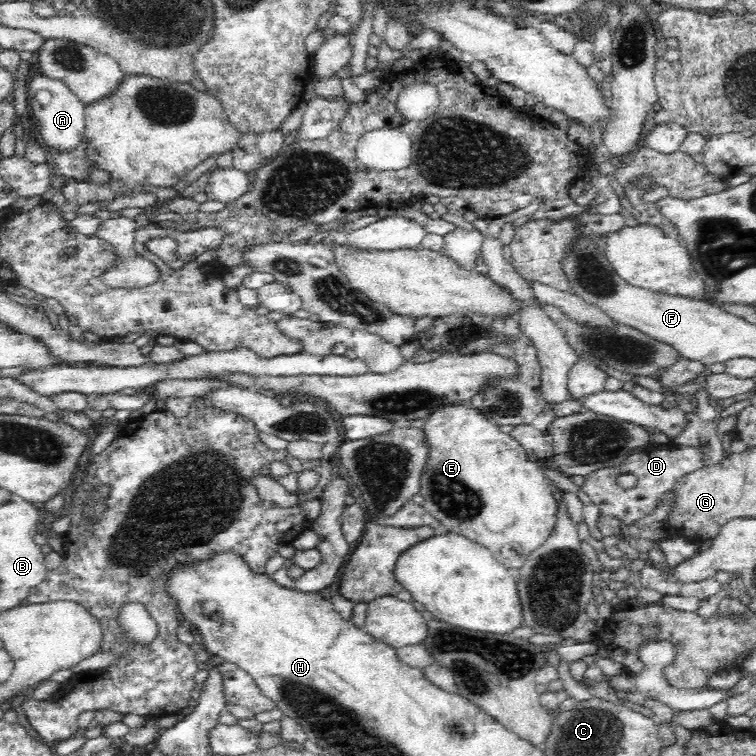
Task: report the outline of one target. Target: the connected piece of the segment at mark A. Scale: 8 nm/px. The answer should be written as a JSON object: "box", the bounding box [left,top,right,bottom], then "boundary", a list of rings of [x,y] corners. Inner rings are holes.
{"box":[26,74,86,150],"boundary":[[[40,74],[32,78],[29,84],[27,84],[26,89],[31,104],[28,120],[38,125],[36,131],[41,144],[50,148],[72,150],[85,134],[86,106],[82,104],[82,101],[70,90],[70,87],[68,87],[64,81],[58,78],[52,78],[48,75]],[[40,90],[50,94],[50,100],[48,100],[45,105],[33,98]]]}

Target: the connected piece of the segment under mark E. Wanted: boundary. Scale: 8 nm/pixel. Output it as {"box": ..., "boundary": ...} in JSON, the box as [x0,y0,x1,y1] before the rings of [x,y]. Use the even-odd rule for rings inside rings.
{"box":[421,404,560,572],"boundary":[[[465,404],[456,407],[447,407],[438,410],[426,422],[426,434],[431,442],[432,458],[428,461],[427,470],[421,479],[421,496],[425,498],[422,506],[433,516],[437,518],[441,531],[457,534],[458,536],[467,538],[477,545],[489,550],[497,559],[497,561],[507,569],[515,572],[524,566],[528,556],[538,550],[554,534],[556,524],[558,524],[560,502],[558,493],[546,481],[544,475],[540,473],[535,458],[532,458],[523,446],[516,442],[508,433],[503,433],[493,421],[480,415],[478,411],[465,406]]]}

